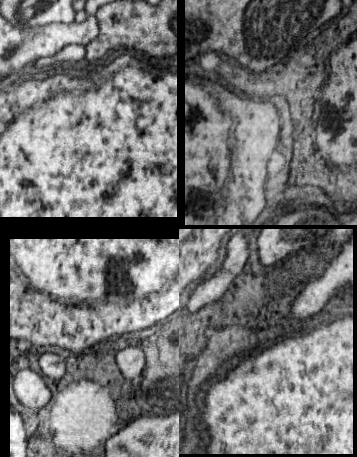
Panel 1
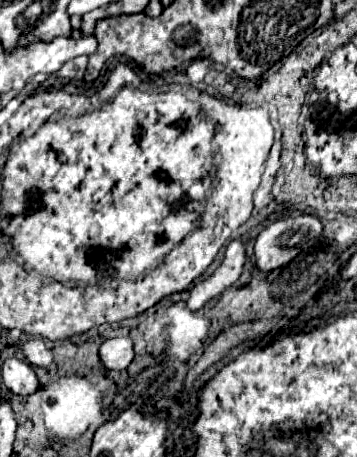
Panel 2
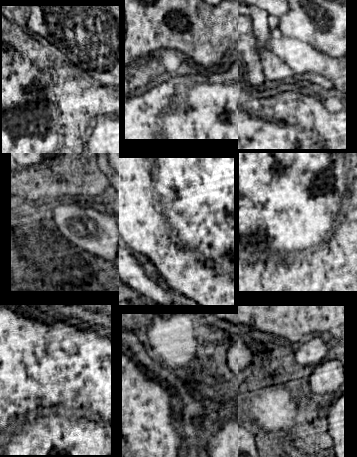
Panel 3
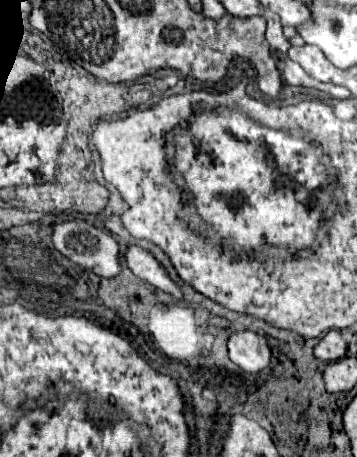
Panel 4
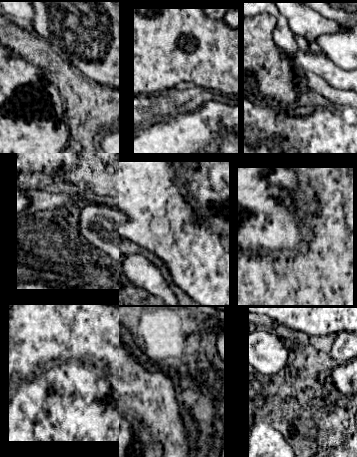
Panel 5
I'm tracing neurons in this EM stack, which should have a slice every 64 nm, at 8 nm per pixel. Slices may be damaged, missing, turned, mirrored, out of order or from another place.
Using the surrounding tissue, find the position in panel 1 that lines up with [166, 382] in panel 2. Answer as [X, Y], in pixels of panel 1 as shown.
[176, 392]

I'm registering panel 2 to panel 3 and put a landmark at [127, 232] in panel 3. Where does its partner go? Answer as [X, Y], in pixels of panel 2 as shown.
[225, 227]

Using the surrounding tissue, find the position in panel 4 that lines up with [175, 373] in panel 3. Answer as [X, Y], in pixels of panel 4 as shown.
[173, 365]

